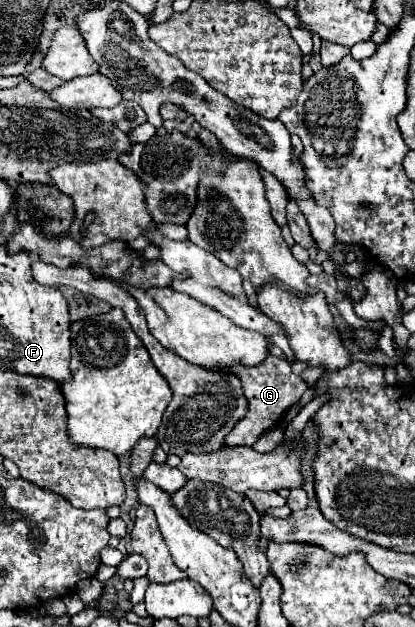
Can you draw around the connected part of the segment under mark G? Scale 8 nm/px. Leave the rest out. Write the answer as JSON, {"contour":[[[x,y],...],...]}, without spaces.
{"contour":[[[267,356],[265,362],[261,366],[233,366],[231,372],[237,372],[237,376],[243,382],[243,390],[245,396],[249,400],[249,414],[227,434],[225,444],[243,444],[243,446],[253,446],[257,442],[257,438],[279,424],[279,420],[283,418],[283,414],[301,400],[303,392],[309,388],[297,374],[291,372],[291,364],[283,358],[275,358],[275,356]]]}

